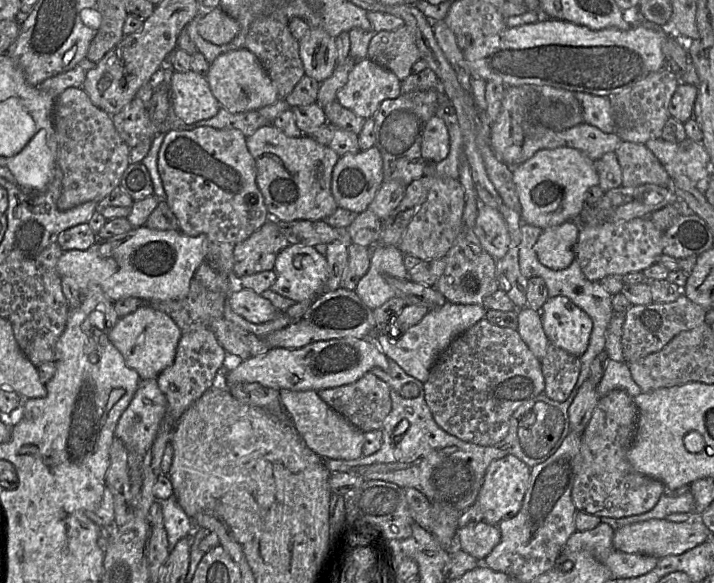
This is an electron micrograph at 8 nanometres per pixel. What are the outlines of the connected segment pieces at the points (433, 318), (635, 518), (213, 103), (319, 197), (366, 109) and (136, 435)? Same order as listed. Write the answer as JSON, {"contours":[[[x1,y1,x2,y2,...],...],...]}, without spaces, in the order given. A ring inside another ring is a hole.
{"contours":[[[447,301,443,306,431,309,419,323,407,329,399,338,381,333,377,341,389,359,395,361,408,375,424,383,440,354,457,336,485,318,486,311,479,304,458,304]],[[683,486,671,492,666,492,665,488,665,492,661,495,656,505,645,513,622,518,601,517,601,521,617,530,633,523,644,522,651,519,665,519,666,516,673,513,694,514,694,511,694,497,689,490,689,486]],[[173,71,170,79,173,110,186,124,214,117,221,108,204,76,193,72]],[[273,124,246,138,256,163,256,183,274,220,323,220,338,208,331,190,332,172,339,155,308,135,290,137]],[[366,58,355,64,336,101,364,119,373,118,384,100,399,97,400,88,393,72]],[[141,379,114,430,124,444,128,457,141,457,153,443,165,415,167,400,156,379]]]}

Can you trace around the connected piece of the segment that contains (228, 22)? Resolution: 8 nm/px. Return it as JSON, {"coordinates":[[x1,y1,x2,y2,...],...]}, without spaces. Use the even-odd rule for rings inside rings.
{"coordinates":[[220,8,206,9,198,24,198,33,214,45,229,43,238,33,239,24]]}

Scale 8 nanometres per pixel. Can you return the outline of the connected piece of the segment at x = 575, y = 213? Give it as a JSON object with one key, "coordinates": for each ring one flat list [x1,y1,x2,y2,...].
{"coordinates":[[570,147,539,150,527,161,511,167,522,206,522,221,542,229,578,220,586,205,587,192,599,185,595,162]]}

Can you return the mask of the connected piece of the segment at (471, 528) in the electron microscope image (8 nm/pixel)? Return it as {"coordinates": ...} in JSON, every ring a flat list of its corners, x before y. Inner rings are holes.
{"coordinates":[[485,521,459,528,456,533,456,546,481,563,500,540,499,528]]}

